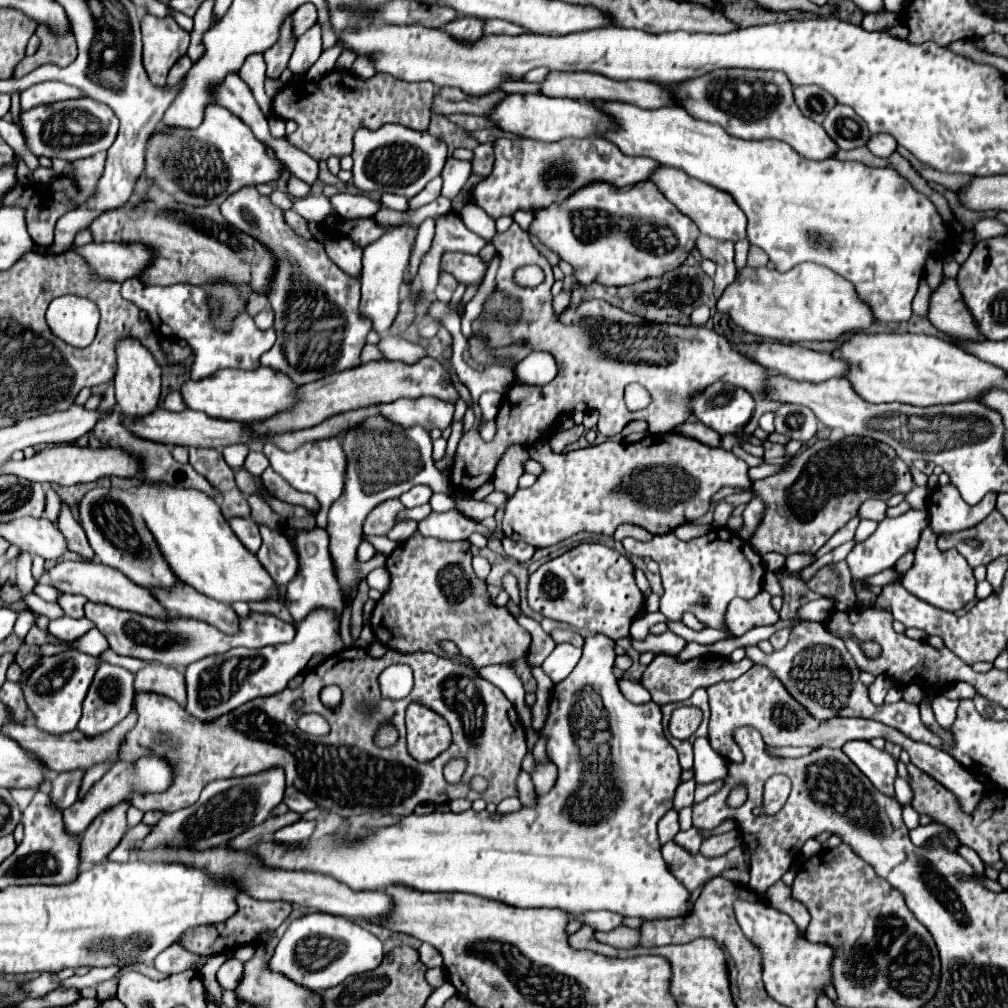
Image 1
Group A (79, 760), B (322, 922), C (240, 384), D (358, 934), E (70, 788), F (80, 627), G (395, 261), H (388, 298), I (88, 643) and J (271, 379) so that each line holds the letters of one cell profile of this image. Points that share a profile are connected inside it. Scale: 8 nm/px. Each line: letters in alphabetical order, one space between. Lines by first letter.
A
B D
C J
E
F
G H
I

